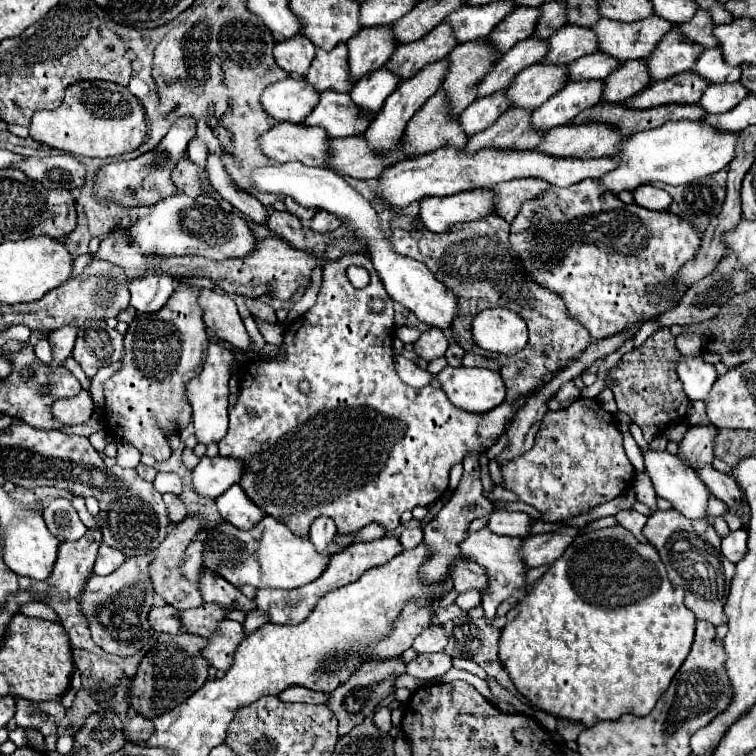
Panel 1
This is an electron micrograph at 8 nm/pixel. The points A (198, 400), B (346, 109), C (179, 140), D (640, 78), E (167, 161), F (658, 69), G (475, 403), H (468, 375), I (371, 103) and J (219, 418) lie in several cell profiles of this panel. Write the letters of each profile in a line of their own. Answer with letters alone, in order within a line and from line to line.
A J
B
C E
D
F
G H
I

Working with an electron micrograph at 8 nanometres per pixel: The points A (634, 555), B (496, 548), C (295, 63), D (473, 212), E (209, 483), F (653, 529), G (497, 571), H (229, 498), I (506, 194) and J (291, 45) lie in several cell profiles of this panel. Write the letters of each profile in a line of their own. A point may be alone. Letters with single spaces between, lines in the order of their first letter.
A
B G
C J
D
E
F
H
I

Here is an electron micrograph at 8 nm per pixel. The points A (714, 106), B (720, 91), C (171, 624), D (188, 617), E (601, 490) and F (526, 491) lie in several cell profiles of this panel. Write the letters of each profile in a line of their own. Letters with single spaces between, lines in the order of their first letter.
A B
C
D
E F

